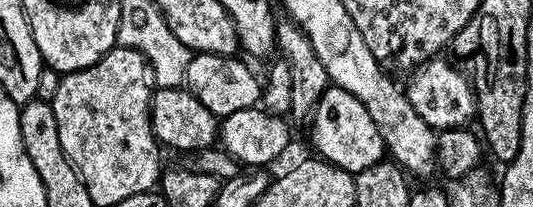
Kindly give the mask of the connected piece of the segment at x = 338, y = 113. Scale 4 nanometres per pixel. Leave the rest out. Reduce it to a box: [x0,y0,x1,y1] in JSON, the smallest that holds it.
[309,85,385,174]

